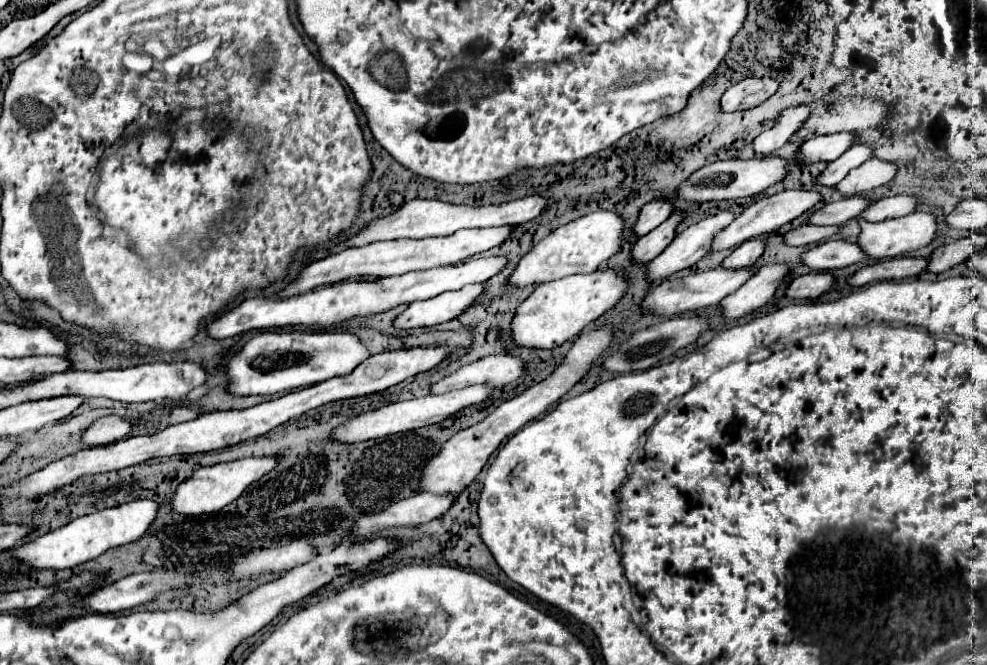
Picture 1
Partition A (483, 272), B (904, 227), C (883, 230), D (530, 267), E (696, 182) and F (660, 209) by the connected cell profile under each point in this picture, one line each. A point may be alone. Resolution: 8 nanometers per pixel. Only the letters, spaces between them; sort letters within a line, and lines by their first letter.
A
B C
D
E
F

